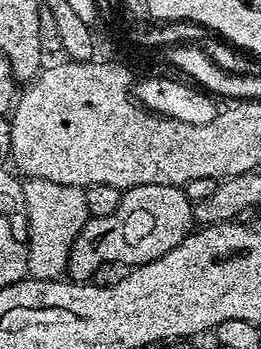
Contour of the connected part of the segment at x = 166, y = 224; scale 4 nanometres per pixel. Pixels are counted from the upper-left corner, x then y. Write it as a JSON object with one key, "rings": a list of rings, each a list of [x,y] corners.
{"rings":[[[177,185],[132,187],[123,192],[120,207],[116,207],[112,215],[87,220],[70,248],[66,273],[69,280],[86,283],[104,263],[122,263],[131,267],[152,263],[179,245],[192,232],[194,224],[193,204],[186,197],[185,188]]]}

